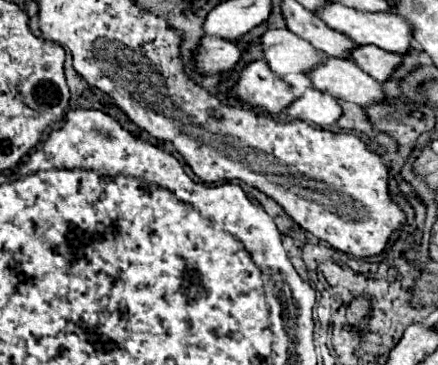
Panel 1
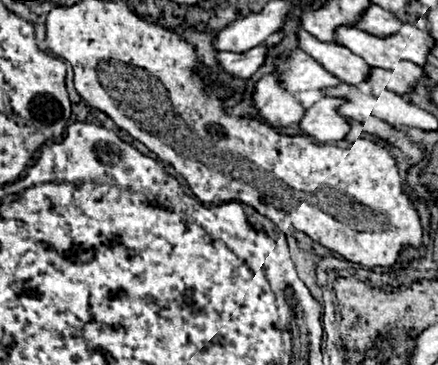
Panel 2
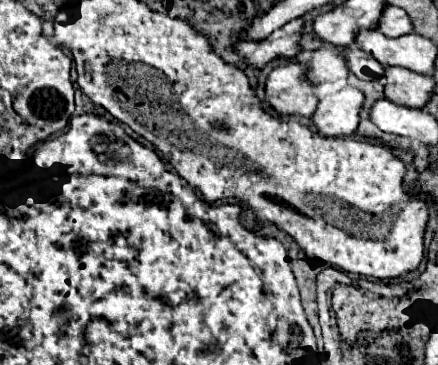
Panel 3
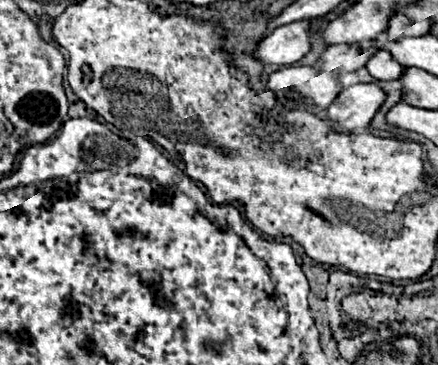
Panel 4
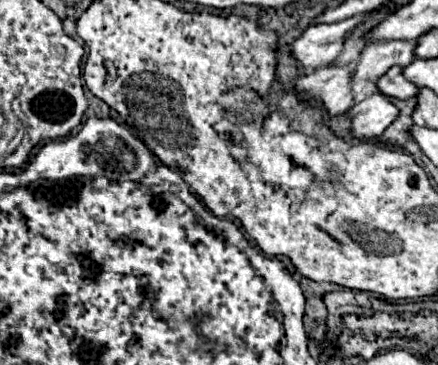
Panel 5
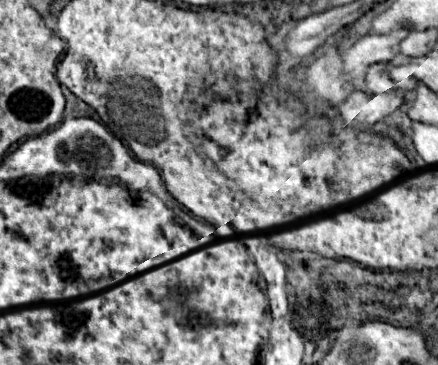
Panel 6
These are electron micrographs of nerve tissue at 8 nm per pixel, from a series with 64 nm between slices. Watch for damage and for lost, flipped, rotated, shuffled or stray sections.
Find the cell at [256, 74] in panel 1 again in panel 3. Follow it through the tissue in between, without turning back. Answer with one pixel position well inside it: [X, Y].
[286, 91]

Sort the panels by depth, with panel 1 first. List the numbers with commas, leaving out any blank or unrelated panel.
1, 2, 3, 4, 5, 6

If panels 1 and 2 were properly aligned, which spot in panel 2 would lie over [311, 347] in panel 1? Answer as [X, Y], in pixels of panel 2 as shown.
[317, 352]

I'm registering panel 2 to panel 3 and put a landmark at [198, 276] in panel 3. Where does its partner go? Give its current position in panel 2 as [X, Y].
[195, 282]

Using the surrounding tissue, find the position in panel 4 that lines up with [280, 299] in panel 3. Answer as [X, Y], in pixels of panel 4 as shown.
[288, 295]

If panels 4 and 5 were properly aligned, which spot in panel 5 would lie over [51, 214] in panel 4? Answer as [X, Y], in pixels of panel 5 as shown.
[49, 219]

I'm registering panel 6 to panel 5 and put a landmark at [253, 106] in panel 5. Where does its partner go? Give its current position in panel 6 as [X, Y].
[232, 106]

